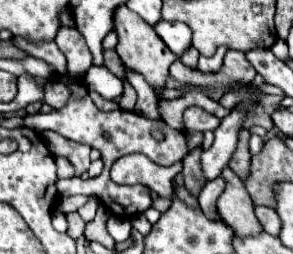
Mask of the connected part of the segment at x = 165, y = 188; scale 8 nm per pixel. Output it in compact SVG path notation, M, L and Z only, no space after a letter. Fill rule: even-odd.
M130 154L124 158L118 158L112 168L112 180L118 184L146 184L152 188L158 196L166 200L174 200L172 192L172 178L178 174L176 170L158 166L150 162L142 154Z

